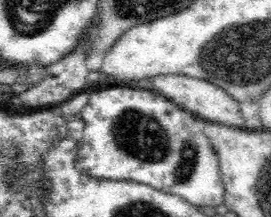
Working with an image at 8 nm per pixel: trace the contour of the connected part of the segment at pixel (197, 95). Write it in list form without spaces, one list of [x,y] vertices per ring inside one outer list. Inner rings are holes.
[[[159,75],[151,77],[149,81],[155,87],[154,92],[166,97],[180,109],[190,112],[201,121],[211,121],[235,128],[245,128],[251,125],[242,118],[239,101],[235,101],[227,92],[223,92],[223,90],[207,81],[175,75]]]

